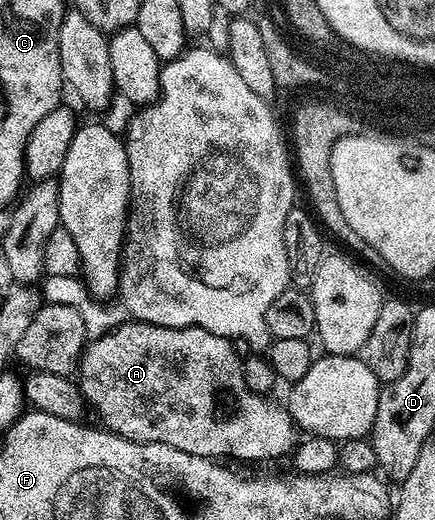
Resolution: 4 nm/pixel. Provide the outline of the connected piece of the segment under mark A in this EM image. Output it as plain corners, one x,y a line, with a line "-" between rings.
128,322
120,324
118,328
111,329
96,335
88,343
83,359
80,360
77,369
77,383
80,392
83,393
84,401
93,411
99,415
98,423
109,432
115,432
118,436
124,436
137,442
161,442
165,446
174,446
177,450
185,450
185,454
197,454
198,456
209,456
212,458
223,458
219,456
232,456
235,460
275,460
278,456
294,453
297,443
297,429
291,421
291,415
287,413
282,403
274,404
267,400
266,395
255,392
245,382
243,373
243,361
233,350
231,340
225,336
218,336
204,328
166,328
156,324
144,324
142,322

